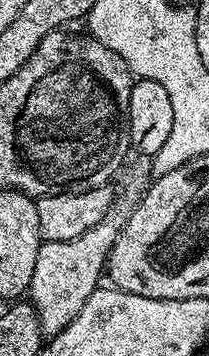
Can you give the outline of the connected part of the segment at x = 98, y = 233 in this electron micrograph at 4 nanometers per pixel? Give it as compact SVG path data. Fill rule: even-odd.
M131 182L111 203L111 210L105 217L73 240L60 242L44 241L37 252L37 265L33 267L33 280L29 291L29 301L35 307L39 323L48 339L56 338L75 319L77 312L85 308L85 300L99 289L105 274L107 257L111 245L125 228L129 216L138 206L141 186ZM100 278L100 279L99 279Z

